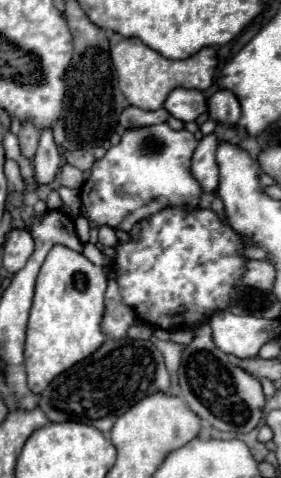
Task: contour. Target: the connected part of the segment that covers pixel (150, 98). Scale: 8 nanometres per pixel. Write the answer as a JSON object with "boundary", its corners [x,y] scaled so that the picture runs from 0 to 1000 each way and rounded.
{"boundary":[[[399,71],[391,79],[391,121],[420,159],[427,188],[448,201],[448,213],[505,230],[569,230],[598,197],[626,184],[712,192],[740,188],[754,180],[776,134],[762,100],[719,100],[698,117],[676,117],[669,126],[598,126],[555,105],[505,92],[491,79],[441,79],[420,71]]]}

